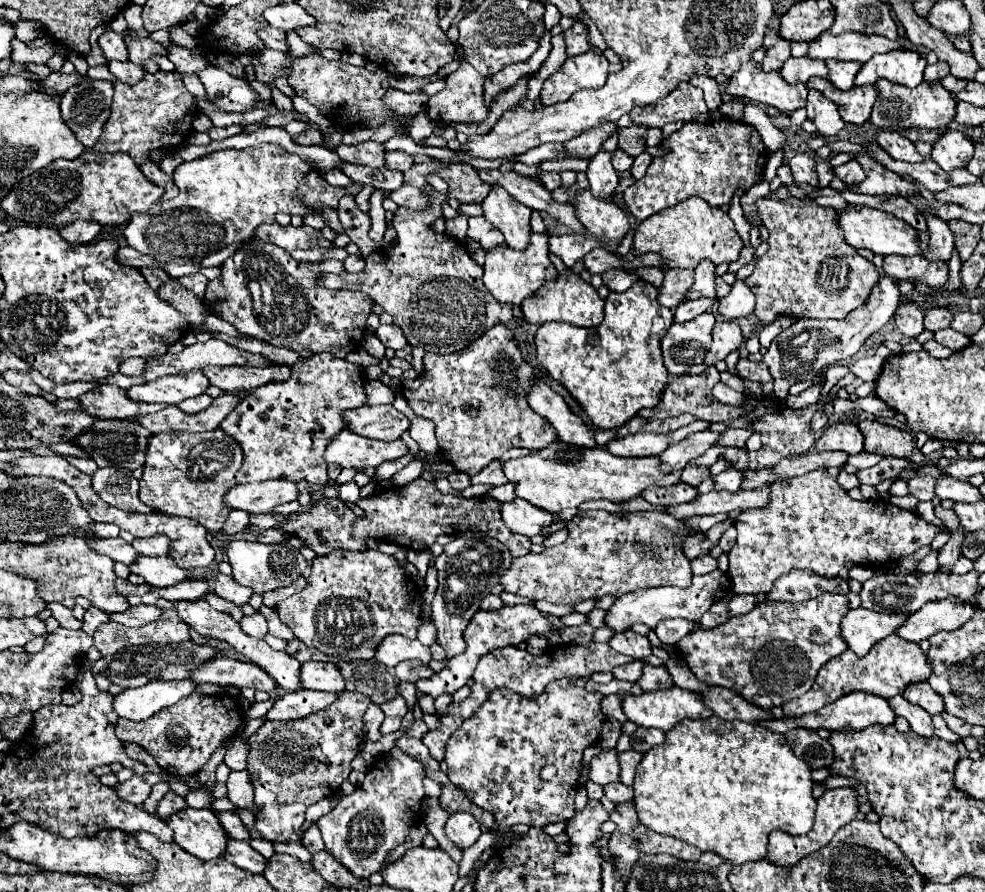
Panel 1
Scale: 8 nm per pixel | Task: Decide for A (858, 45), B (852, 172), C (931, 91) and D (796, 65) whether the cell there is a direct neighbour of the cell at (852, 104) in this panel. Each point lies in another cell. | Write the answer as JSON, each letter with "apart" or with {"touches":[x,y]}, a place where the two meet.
{"A":"apart","B":"apart","C":{"touches":[875,101]},"D":{"touches":[814,77]}}

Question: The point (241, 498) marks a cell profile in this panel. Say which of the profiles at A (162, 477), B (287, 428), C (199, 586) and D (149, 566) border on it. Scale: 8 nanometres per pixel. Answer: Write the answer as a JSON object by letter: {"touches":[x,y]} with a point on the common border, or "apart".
{"A":{"touches":[225,494]},"B":{"touches":[267,480]},"C":"apart","D":"apart"}

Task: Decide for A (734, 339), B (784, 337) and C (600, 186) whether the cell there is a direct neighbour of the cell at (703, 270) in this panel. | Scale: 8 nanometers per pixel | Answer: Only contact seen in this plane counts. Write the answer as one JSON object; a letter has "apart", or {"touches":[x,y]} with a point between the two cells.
{"A":"apart","B":"apart","C":"apart"}

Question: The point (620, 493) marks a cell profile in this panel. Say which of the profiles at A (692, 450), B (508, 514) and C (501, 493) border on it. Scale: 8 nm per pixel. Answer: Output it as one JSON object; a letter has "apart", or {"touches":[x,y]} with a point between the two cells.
{"A":{"touches":[663,470]},"B":{"touches":[537,506]},"C":{"touches":[514,487]}}

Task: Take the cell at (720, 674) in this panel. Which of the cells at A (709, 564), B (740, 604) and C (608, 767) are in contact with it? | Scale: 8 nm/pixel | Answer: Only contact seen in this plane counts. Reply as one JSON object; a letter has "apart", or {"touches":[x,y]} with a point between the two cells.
{"A":"apart","B":{"touches":[744,613]},"C":"apart"}

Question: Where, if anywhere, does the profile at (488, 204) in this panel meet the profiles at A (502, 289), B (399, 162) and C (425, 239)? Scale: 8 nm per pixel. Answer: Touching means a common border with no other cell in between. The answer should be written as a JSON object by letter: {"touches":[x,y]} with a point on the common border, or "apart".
{"A":{"touches":[516,249]},"B":"apart","C":"apart"}

